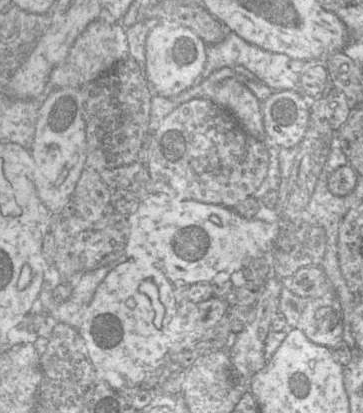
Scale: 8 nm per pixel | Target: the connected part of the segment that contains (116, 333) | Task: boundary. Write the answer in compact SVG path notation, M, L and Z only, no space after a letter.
M130 261L116 265L97 287L94 296L83 315L78 332L81 335L90 362L98 376L115 390L139 386L147 374L165 361L170 347L169 324L176 314L177 303L173 284L159 269L137 266Z

